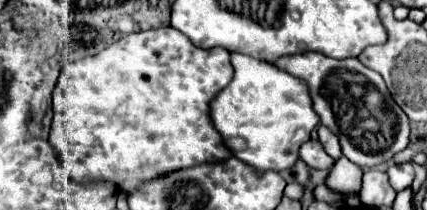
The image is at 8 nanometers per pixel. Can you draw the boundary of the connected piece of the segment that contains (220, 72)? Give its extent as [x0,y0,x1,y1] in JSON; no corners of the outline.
[49,27,233,193]

